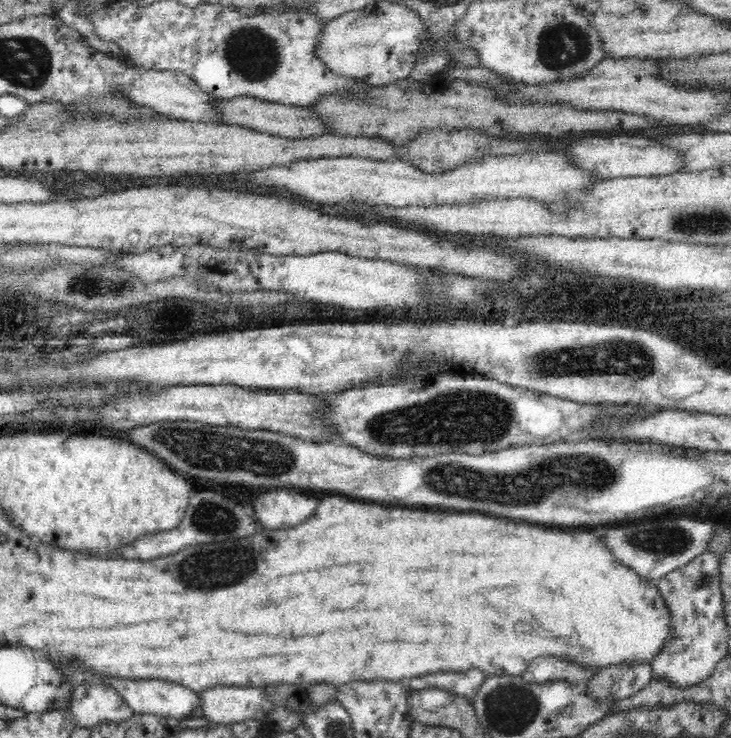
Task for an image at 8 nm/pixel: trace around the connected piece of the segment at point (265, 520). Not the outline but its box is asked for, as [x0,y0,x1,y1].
[248,490,318,528]

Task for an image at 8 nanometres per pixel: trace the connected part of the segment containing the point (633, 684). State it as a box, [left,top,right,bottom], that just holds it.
[584,661,653,698]

